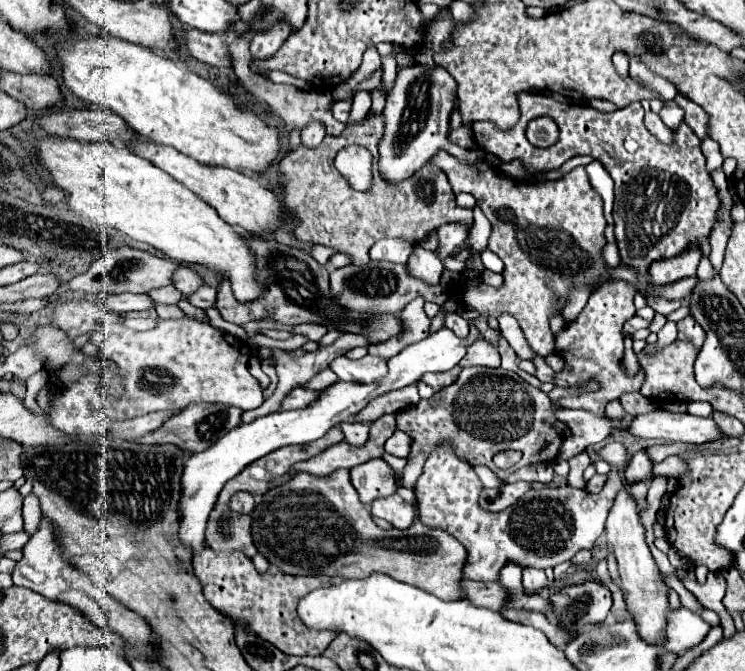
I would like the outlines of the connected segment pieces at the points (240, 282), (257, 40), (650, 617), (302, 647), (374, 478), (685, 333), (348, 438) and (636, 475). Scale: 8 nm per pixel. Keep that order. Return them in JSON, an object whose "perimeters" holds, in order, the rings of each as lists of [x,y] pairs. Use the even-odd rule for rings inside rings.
{"perimeters":[[[[59,137],[39,139],[39,151],[41,151],[41,163],[51,171],[55,185],[69,193],[69,207],[75,213],[89,217],[101,225],[113,227],[137,241],[149,243],[151,247],[165,253],[173,261],[181,261],[185,265],[203,265],[215,271],[215,275],[219,275],[221,279],[231,281],[231,291],[239,303],[255,301],[265,291],[265,287],[257,283],[257,261],[247,241],[231,225],[227,225],[217,215],[217,211],[213,211],[213,207],[209,207],[193,191],[189,191],[185,185],[175,181],[165,171],[157,169],[147,159],[135,155],[133,151],[121,145],[79,143],[73,139],[59,139]]],[[[277,23],[277,27],[257,33],[251,41],[253,59],[269,59],[283,45],[289,33],[289,23]]],[[[621,489],[605,523],[607,531],[607,543],[613,549],[619,565],[619,575],[621,575],[621,585],[625,595],[625,603],[629,611],[633,613],[633,619],[637,621],[639,635],[651,643],[659,645],[665,637],[665,617],[667,617],[667,587],[659,577],[657,563],[645,543],[645,529],[639,521],[639,507],[633,501],[633,497],[627,493],[627,489]]],[[[209,547],[193,555],[193,567],[195,575],[201,579],[207,601],[215,609],[239,621],[239,625],[287,655],[321,655],[337,637],[337,631],[313,631],[305,627],[301,619],[297,619],[297,603],[301,601],[301,595],[307,595],[317,587],[329,587],[331,579],[327,577],[289,575],[273,565],[267,569],[267,573],[259,573],[251,559],[241,551],[221,553]]],[[[371,459],[349,471],[351,483],[359,493],[361,503],[369,505],[375,499],[389,497],[397,489],[395,471],[383,459]]],[[[687,315],[681,321],[677,321],[677,331],[679,331],[681,341],[689,341],[695,347],[701,347],[703,341],[705,341],[705,331],[701,329],[701,325],[691,315]]],[[[341,423],[341,429],[344,434],[344,440],[351,445],[361,447],[361,443],[365,443],[368,439],[369,426],[363,423]],[[361,431],[361,433],[359,433]]],[[[645,449],[637,451],[631,461],[627,463],[625,467],[625,475],[627,475],[627,481],[633,483],[633,481],[643,481],[643,477],[649,477],[651,475],[651,461],[645,453]]]]}

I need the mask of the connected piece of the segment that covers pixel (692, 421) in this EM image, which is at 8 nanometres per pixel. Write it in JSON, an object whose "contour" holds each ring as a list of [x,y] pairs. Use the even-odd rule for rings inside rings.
{"contour":[[[655,409],[647,415],[637,415],[631,423],[631,433],[641,439],[661,439],[667,443],[713,443],[717,439],[727,439],[711,417],[677,415]]]}

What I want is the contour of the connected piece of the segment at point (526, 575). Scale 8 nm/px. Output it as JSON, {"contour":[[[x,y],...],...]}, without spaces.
{"contour":[[[531,567],[523,569],[523,587],[525,589],[541,589],[547,585],[547,577],[545,571],[537,571]]]}

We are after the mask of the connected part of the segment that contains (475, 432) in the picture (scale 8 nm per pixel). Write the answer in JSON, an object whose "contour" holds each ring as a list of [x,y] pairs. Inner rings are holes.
{"contour":[[[501,367],[463,369],[453,385],[437,391],[431,399],[421,399],[417,405],[397,413],[397,427],[411,437],[411,453],[401,473],[401,485],[413,489],[427,455],[443,439],[453,441],[459,459],[465,459],[469,465],[485,465],[501,479],[509,477],[523,465],[551,463],[557,459],[563,443],[553,429],[553,423],[555,417],[549,397],[541,389],[523,381],[515,371],[505,371]],[[507,449],[521,451],[523,457],[513,469],[501,471],[495,467],[493,455]]]}

